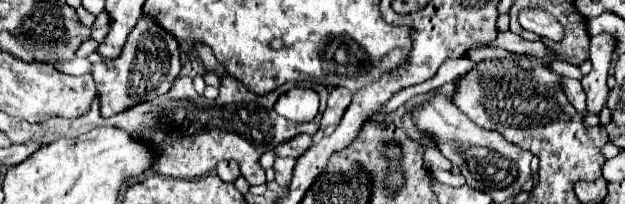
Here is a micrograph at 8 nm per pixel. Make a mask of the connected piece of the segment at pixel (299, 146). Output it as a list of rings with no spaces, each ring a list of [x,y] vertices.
[[[299,135],[297,139],[289,139],[289,143],[281,143],[281,147],[275,147],[273,151],[279,157],[301,157],[311,147],[311,135]]]

